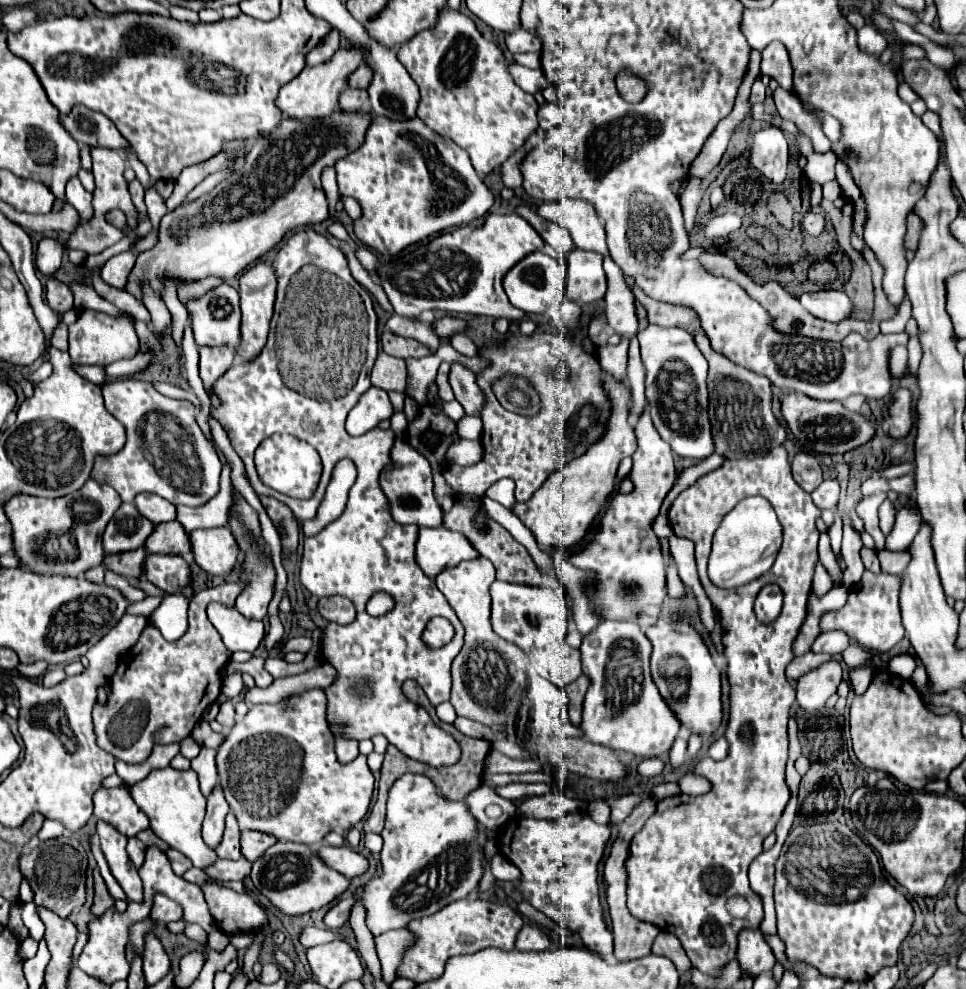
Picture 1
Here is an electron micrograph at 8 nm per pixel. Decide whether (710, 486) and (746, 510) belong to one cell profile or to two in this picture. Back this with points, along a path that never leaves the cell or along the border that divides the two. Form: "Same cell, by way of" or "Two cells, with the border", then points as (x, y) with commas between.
Two cells, with the border (774, 510), (774, 507), (766, 498), (758, 495), (748, 497), (739, 504), (736, 504), (724, 516), (724, 519), (720, 520), (719, 525)

